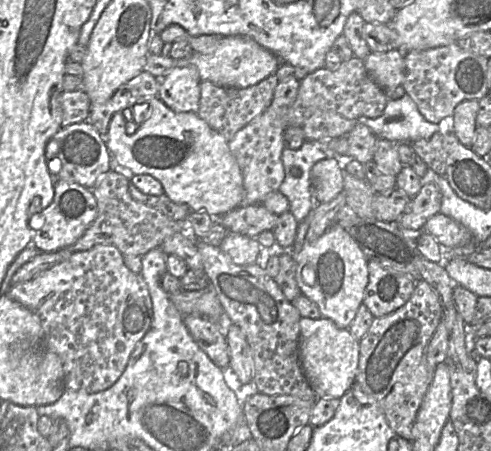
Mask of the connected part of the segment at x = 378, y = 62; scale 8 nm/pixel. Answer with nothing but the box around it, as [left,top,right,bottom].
[364,50,405,89]

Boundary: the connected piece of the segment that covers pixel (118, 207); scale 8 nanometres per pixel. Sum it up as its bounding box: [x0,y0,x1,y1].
[65,170,186,256]

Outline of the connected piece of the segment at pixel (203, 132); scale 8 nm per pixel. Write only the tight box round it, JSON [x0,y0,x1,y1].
[105,97,244,217]

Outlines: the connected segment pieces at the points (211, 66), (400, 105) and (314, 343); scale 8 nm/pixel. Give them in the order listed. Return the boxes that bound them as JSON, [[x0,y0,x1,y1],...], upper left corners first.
[[143,36,283,88],[357,93,445,143],[299,319,359,399]]

